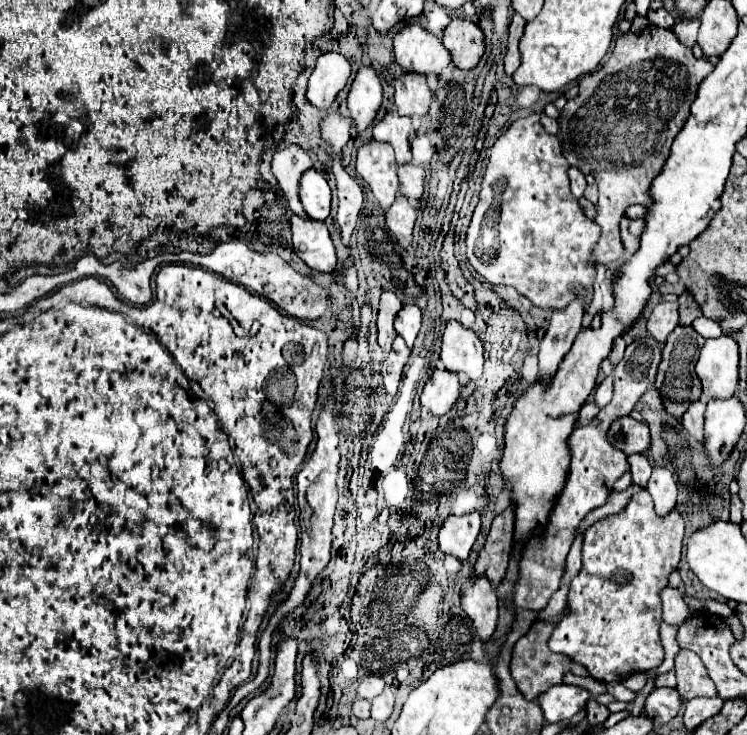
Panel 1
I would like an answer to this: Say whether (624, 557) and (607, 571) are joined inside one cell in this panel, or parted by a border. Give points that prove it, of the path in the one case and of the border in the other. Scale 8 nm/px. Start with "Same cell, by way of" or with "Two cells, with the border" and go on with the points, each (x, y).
Same cell, by way of (611, 557)

